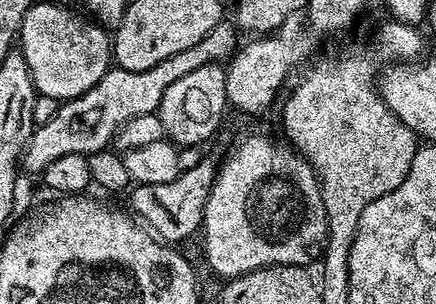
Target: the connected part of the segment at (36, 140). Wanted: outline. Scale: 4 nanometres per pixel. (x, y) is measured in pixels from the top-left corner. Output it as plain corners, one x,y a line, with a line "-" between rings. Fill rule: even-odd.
222,20
210,32
206,32
206,36
202,36
202,40
198,40
198,44
186,48
186,52
178,52
175,56
169,56
167,60
162,60
162,64
154,64
154,68
146,68
146,72
109,68
102,76
102,80
98,80
98,84
94,84
94,88
90,88
90,92
82,92
82,96
61,101
56,107
54,116
50,116
50,120
46,120
46,124
33,129
28,146
24,149
23,169
26,168
30,173
40,176
43,175
46,164
58,160
58,156
99,154
100,151
109,149
113,145
118,131
126,123
134,121
138,116
146,116
159,111
162,96
166,92
166,88
170,88
170,84
174,84
174,80
182,80
182,76
194,72
194,68
227,63
238,49
236,34
238,35
237,27
231,21

